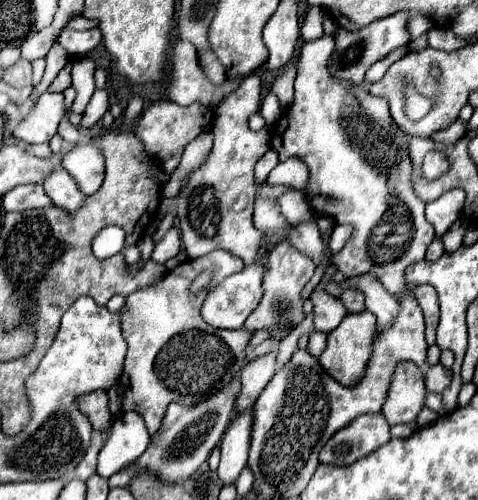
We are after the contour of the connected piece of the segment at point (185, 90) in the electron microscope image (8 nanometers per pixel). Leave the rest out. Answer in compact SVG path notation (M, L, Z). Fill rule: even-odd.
M178 41L176 47L172 49L170 55L170 63L172 63L172 71L170 71L170 79L168 79L168 87L166 87L166 95L170 101L178 103L178 105L190 105L194 101L202 103L202 105L216 105L220 103L224 97L228 97L240 83L240 79L226 79L222 85L212 85L200 65L198 65L198 57L196 57L196 47L188 41Z

